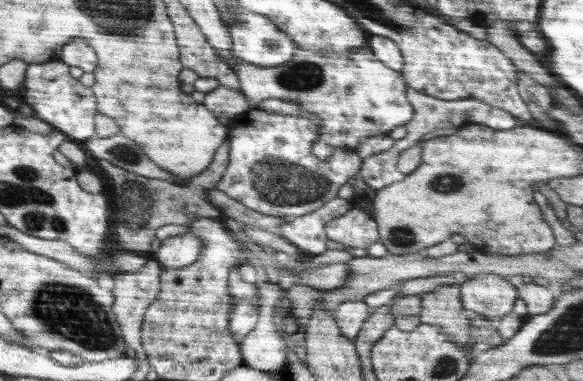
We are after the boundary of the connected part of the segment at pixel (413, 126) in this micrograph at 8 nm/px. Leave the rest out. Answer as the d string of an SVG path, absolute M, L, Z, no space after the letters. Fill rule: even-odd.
M409 86L408 89L406 89L406 97L414 108L412 119L404 124L407 131L406 136L402 139L394 140L394 145L392 145L392 148L388 149L388 151L382 151L382 153L378 153L370 157L370 159L364 159L364 169L362 169L364 177L376 177L376 175L380 173L378 169L380 169L380 163L382 163L382 161L386 162L394 157L398 157L402 151L410 149L412 145L420 141L420 138L424 137L426 133L436 131L436 129L446 129L468 124L484 124L492 127L492 129L514 129L514 127L524 125L521 119L514 117L511 113L499 107L492 107L492 105L488 105L488 103L482 103L482 101L474 98L443 100L428 94L418 93L418 91L414 91L414 89L411 89Z

